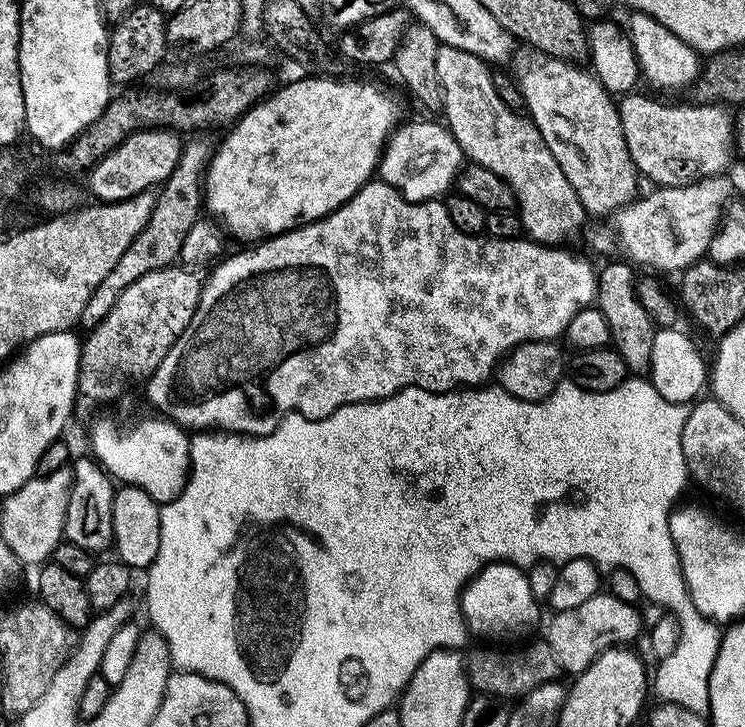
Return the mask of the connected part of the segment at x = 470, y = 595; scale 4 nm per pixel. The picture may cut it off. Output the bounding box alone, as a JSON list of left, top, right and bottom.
[460,561,540,638]

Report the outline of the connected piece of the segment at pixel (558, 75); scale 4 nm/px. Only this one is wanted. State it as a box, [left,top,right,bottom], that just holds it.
[518,58,638,217]

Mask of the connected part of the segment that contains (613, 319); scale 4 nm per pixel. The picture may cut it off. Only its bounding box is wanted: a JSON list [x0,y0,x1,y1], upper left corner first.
[596,261,658,376]

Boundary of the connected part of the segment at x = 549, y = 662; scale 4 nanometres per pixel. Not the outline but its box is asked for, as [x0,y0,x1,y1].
[466,642,561,698]

